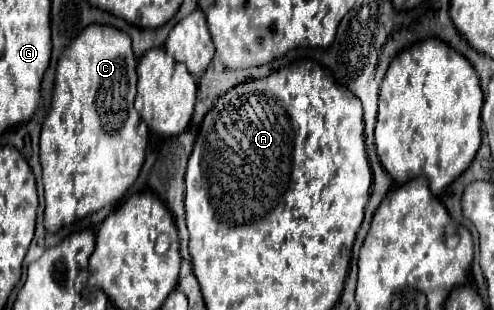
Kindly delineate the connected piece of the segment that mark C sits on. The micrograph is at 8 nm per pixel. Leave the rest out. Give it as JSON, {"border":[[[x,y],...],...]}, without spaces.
{"border":[[[92,24],[88,30],[82,30],[80,38],[76,38],[76,42],[72,42],[72,46],[68,46],[68,50],[60,56],[50,108],[44,116],[40,134],[40,162],[44,170],[42,178],[46,200],[44,226],[48,232],[56,232],[60,226],[70,224],[76,218],[84,218],[106,204],[118,202],[138,178],[148,144],[148,126],[132,106],[138,82],[136,66],[138,60],[132,52],[130,36],[114,26],[100,24]]]}

